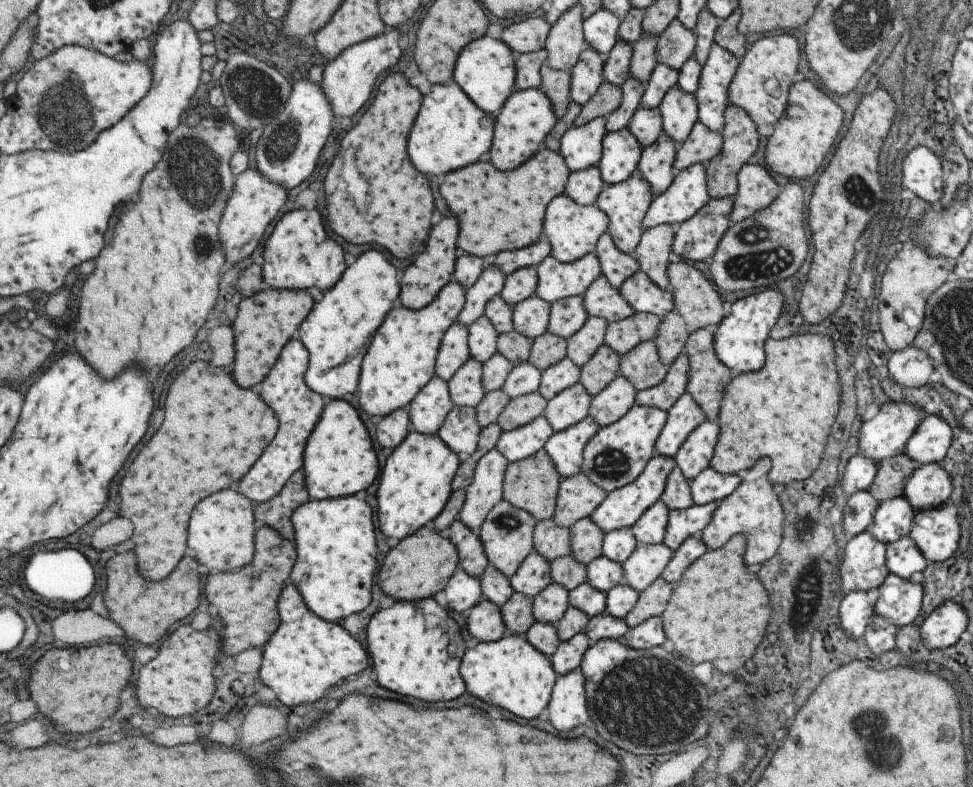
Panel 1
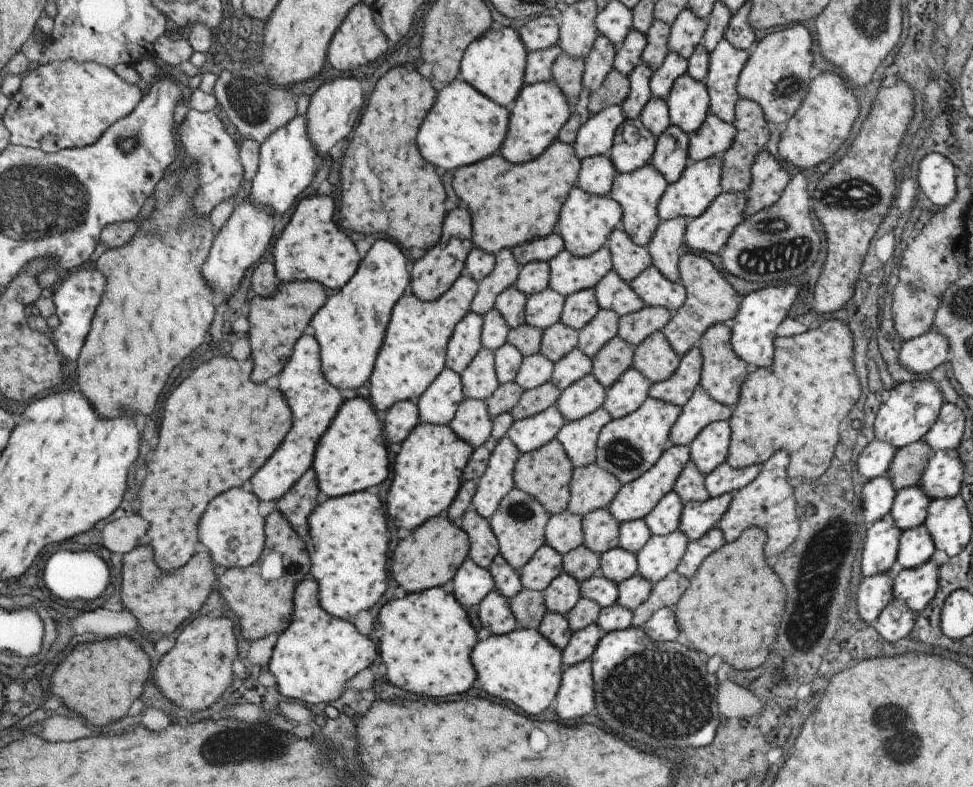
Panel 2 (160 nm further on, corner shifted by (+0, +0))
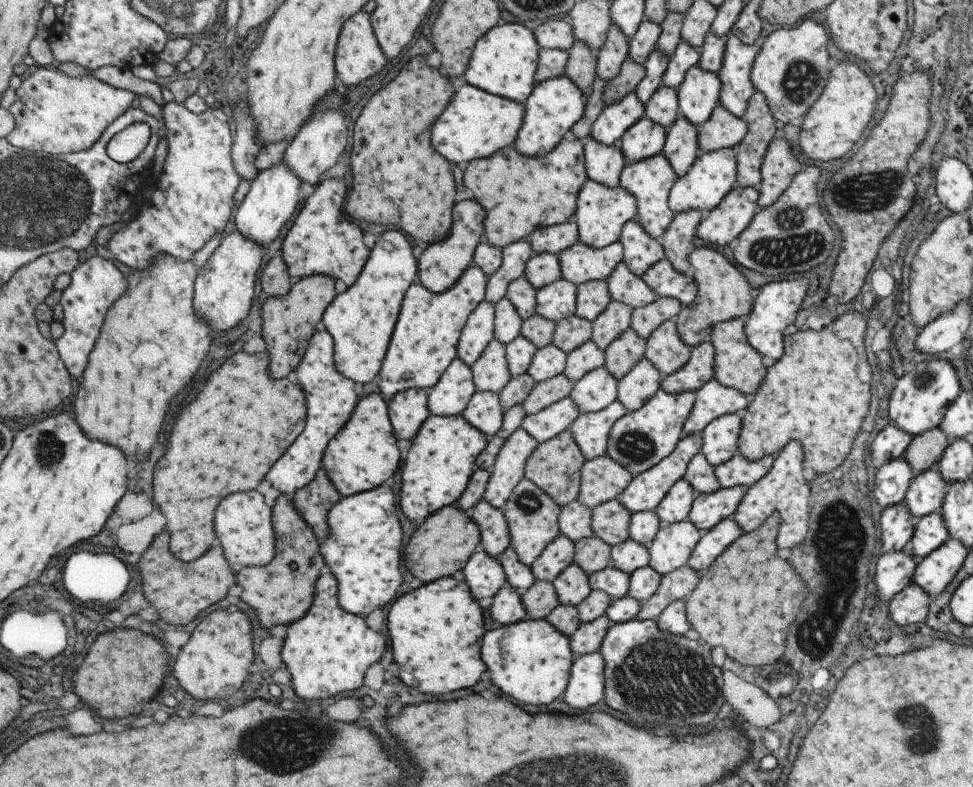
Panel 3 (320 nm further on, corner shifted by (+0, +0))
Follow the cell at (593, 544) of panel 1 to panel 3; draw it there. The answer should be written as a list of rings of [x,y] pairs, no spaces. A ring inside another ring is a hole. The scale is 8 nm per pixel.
[[[611,499],[591,509],[591,528],[593,535],[610,547],[628,538],[628,524],[631,513],[619,502]]]

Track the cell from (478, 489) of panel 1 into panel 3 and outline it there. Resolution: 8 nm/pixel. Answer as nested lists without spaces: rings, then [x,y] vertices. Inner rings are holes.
[[[515,429],[497,453],[481,499],[495,508],[503,508],[513,487],[524,478],[524,464],[538,444],[528,432]]]

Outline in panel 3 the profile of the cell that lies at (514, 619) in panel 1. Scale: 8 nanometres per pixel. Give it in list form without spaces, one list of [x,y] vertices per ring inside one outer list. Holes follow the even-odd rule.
[[[535,579],[533,584],[520,592],[520,599],[529,619],[544,619],[557,605],[557,595],[552,582]]]

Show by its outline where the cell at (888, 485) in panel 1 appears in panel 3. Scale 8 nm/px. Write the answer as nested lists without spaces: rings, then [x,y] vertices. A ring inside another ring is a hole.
[[[939,426],[930,428],[911,438],[903,458],[909,463],[914,474],[919,474],[936,466],[947,445],[945,433]]]

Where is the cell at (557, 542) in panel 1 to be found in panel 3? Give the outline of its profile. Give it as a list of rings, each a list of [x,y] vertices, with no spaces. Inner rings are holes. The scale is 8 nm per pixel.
[[[577,499],[560,508],[558,532],[573,542],[593,536],[590,525],[591,509]]]

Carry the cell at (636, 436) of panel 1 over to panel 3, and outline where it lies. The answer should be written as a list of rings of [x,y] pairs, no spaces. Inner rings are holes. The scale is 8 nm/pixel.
[[[661,388],[657,389],[641,408],[625,413],[613,423],[608,434],[605,454],[624,466],[633,477],[651,468],[675,448],[693,403],[694,391],[671,394]]]

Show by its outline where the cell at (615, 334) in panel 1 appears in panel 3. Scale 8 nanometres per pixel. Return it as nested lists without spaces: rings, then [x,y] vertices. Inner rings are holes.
[[[657,296],[653,302],[632,310],[629,327],[646,339],[662,322],[675,318],[681,307],[676,298]]]

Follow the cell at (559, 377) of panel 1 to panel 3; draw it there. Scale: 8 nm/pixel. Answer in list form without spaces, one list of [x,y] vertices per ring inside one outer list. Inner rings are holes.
[[[589,339],[580,347],[573,349],[566,354],[566,363],[563,374],[575,382],[584,374],[604,366],[604,352],[597,348],[597,345]]]

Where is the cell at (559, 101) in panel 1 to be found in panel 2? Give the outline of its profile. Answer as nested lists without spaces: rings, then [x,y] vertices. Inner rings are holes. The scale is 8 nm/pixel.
[[[561,53],[551,67],[552,78],[562,90],[571,109],[577,104],[582,86],[584,62]]]

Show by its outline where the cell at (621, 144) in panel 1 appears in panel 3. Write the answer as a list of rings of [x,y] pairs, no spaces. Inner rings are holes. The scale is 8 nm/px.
[[[643,116],[621,135],[617,146],[626,162],[637,162],[662,152],[666,131],[661,125]]]

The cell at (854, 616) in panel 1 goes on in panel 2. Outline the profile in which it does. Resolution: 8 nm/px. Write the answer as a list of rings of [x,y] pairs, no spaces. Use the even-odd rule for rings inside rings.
[[[887,571],[863,577],[855,593],[857,612],[867,624],[873,625],[892,597],[892,584]]]

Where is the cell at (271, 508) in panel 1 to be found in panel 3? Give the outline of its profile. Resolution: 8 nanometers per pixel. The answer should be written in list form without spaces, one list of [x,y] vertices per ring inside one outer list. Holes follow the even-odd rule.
[[[320,468],[307,486],[300,488],[292,497],[293,506],[301,512],[302,519],[322,541],[328,534],[326,521],[328,510],[341,498],[334,489],[326,472]]]

